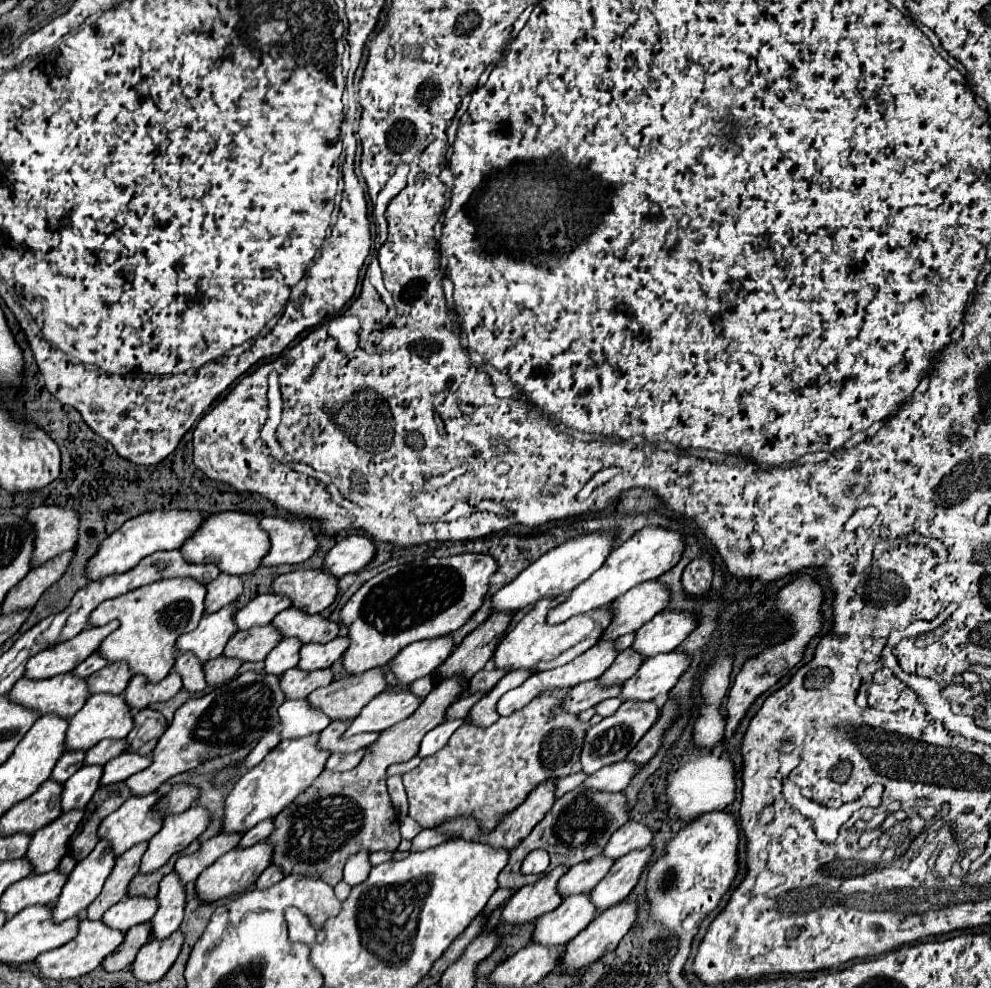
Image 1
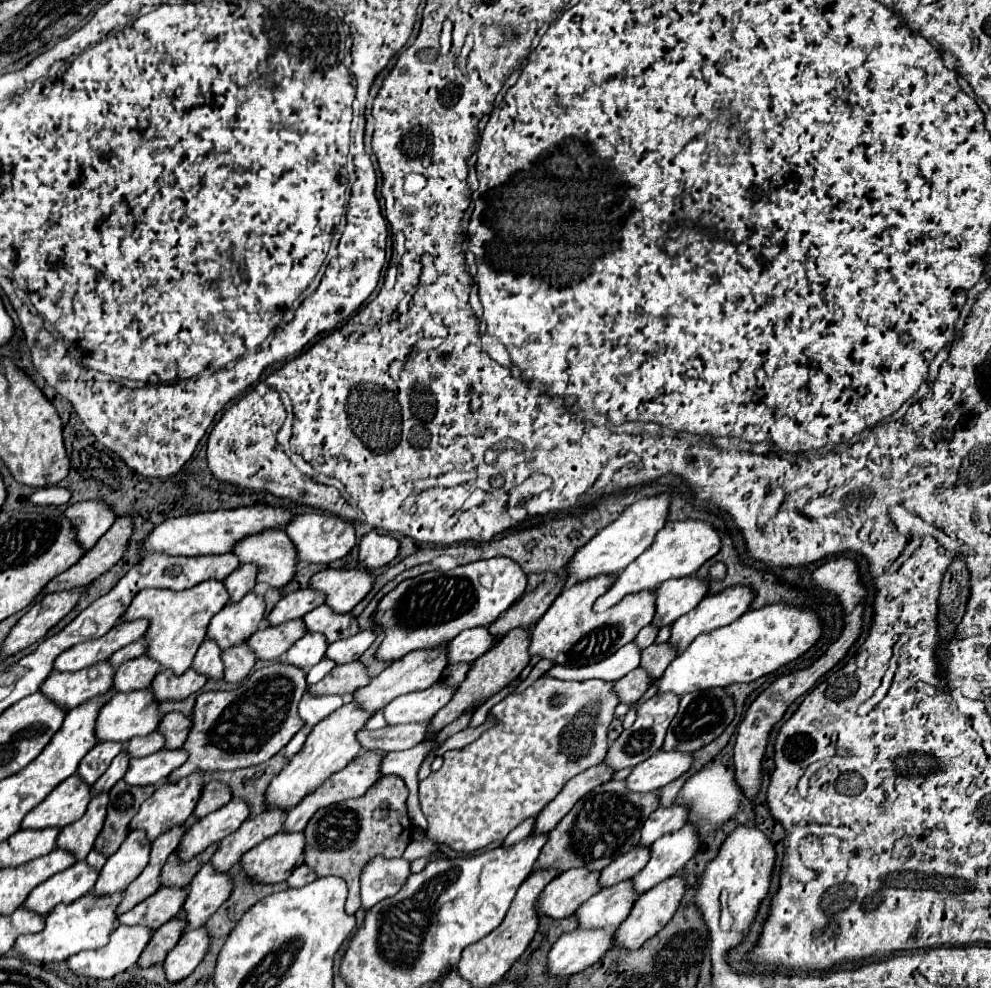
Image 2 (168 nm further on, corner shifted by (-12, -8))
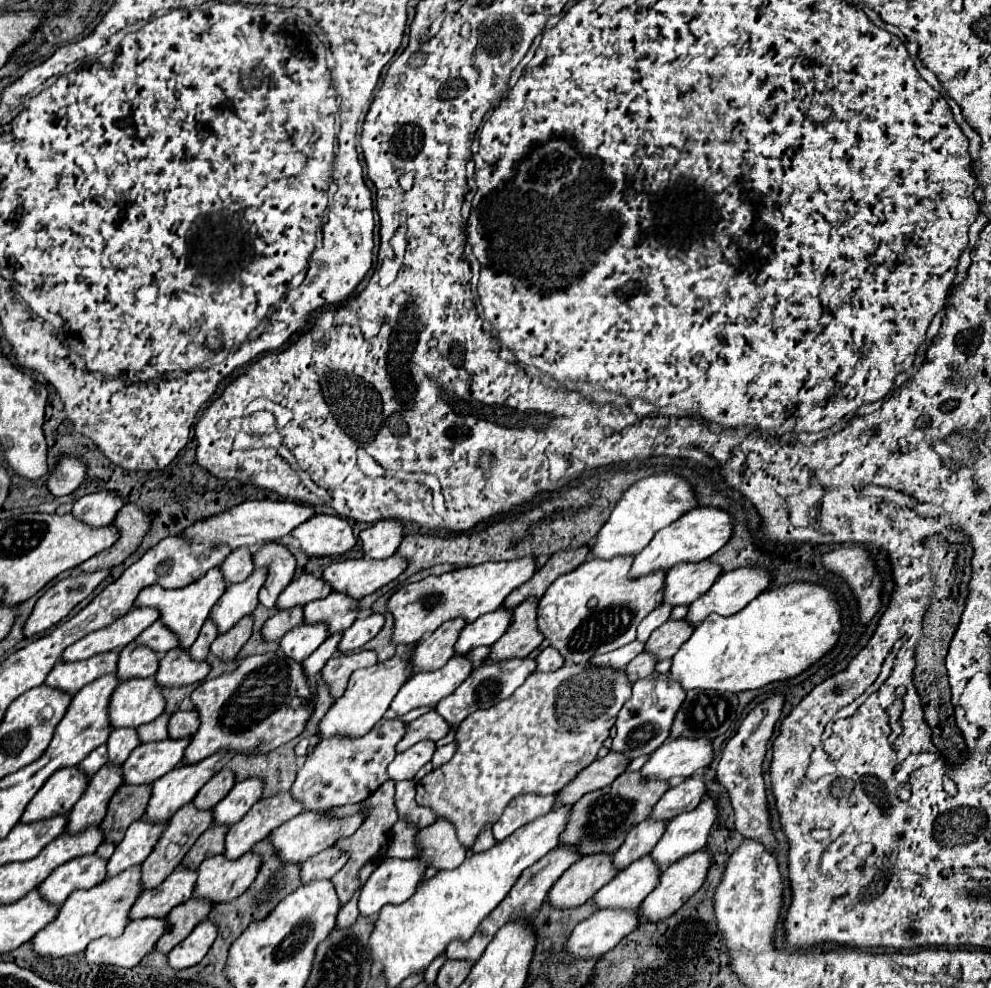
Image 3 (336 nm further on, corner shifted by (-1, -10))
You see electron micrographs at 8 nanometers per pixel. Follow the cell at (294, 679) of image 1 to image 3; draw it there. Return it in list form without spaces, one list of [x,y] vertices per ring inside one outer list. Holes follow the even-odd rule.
[[[361,651],[361,653],[345,653],[331,657],[327,665],[321,671],[323,683],[327,685],[329,693],[339,699],[349,683],[349,677],[355,669],[365,669],[377,663],[377,653],[375,651]]]

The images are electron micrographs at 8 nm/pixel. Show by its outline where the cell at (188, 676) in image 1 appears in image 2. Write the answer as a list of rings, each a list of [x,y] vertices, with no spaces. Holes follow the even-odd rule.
[[[206,639],[206,641],[200,645],[200,651],[198,651],[196,657],[194,657],[192,669],[208,675],[208,679],[222,679],[222,669],[224,669],[224,665],[222,665],[220,653],[222,653],[222,649],[216,645],[216,641]]]

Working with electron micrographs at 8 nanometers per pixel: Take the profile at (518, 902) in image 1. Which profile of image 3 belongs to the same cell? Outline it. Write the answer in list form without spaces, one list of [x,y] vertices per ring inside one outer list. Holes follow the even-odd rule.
[[[589,855],[573,863],[549,891],[549,903],[557,909],[579,907],[615,877],[611,855]]]

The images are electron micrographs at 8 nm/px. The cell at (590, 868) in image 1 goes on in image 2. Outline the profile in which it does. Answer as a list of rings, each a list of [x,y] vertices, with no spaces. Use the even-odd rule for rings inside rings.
[[[642,845],[632,847],[628,853],[620,855],[620,859],[614,859],[614,863],[602,871],[600,885],[608,887],[608,885],[616,885],[628,877],[634,877],[640,869],[646,867],[648,859],[650,859],[650,847],[642,847]]]

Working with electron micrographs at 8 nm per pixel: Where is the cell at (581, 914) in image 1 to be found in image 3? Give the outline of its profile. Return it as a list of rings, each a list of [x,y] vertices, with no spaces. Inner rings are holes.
[[[641,857],[601,887],[593,895],[593,905],[597,909],[635,909],[655,889],[659,875],[651,857]]]

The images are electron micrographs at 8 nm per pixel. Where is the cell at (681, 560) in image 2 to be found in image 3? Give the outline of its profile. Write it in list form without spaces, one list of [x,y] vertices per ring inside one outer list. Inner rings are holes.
[[[699,507],[691,509],[665,529],[659,529],[651,543],[633,559],[629,577],[639,579],[655,571],[669,571],[677,563],[697,563],[709,559],[713,553],[717,553],[731,537],[731,515],[727,515],[721,509],[713,507]]]

